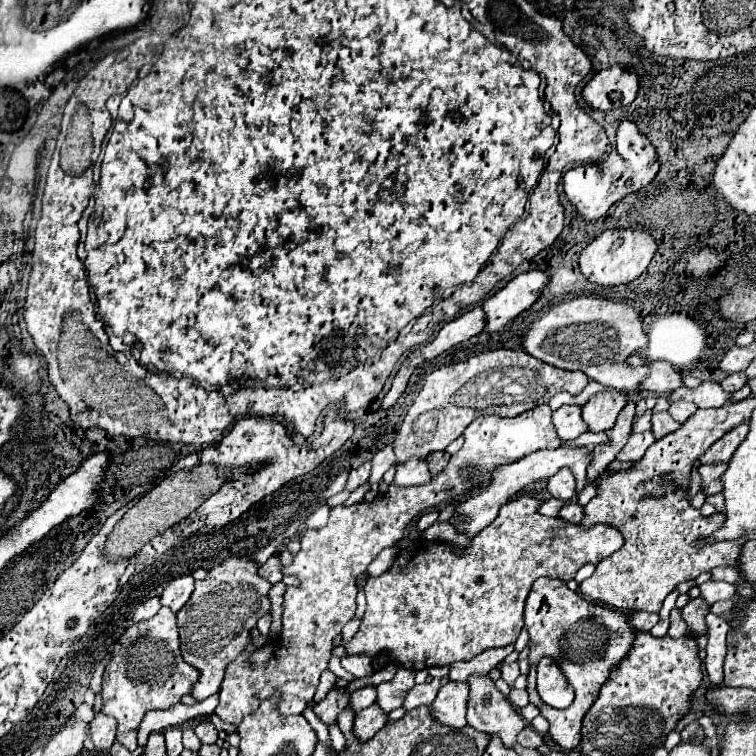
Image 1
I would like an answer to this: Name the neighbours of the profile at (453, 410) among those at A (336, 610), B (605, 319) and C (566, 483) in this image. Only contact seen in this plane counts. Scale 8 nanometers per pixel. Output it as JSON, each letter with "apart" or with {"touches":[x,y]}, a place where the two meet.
{"A":{"touches":[503,416]},"B":{"touches":[559,367]},"C":"apart"}

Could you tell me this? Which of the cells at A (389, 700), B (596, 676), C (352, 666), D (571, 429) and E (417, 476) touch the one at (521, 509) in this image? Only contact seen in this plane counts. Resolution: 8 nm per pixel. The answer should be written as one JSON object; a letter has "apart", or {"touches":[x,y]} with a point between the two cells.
{"A":{"touches":[407,667]},"B":{"touches":[531,588]},"C":{"touches":[361,653]},"D":"apart","E":"apart"}

